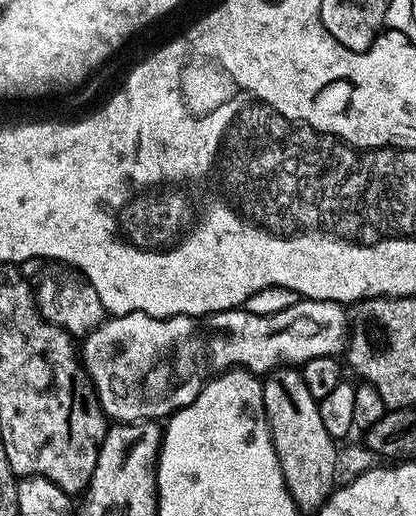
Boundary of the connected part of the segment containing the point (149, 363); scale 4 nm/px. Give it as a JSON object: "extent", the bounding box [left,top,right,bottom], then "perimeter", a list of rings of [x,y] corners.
{"extent":[81,299,349,423],"perimeter":[[[301,299],[285,311],[277,311],[277,315],[253,315],[242,307],[226,309],[202,319],[126,313],[120,317],[108,316],[82,338],[81,366],[91,382],[104,417],[115,423],[155,421],[166,419],[178,409],[193,403],[208,380],[211,368],[226,371],[238,367],[249,373],[266,375],[280,363],[302,363],[318,357],[336,356],[344,348],[348,336],[349,313],[338,301]]]}

